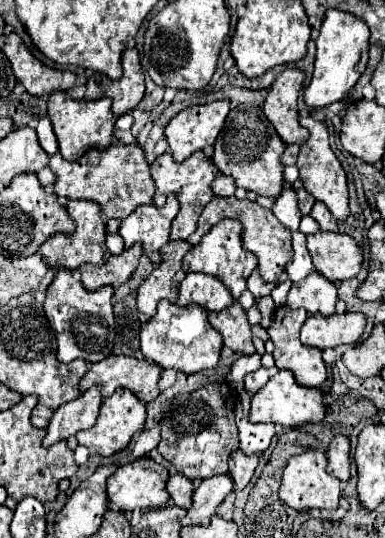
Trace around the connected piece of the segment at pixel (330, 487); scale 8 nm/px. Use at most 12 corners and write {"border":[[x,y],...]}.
{"border":[[322,451],[284,469],[280,499],[298,511],[338,509],[340,481]]}

